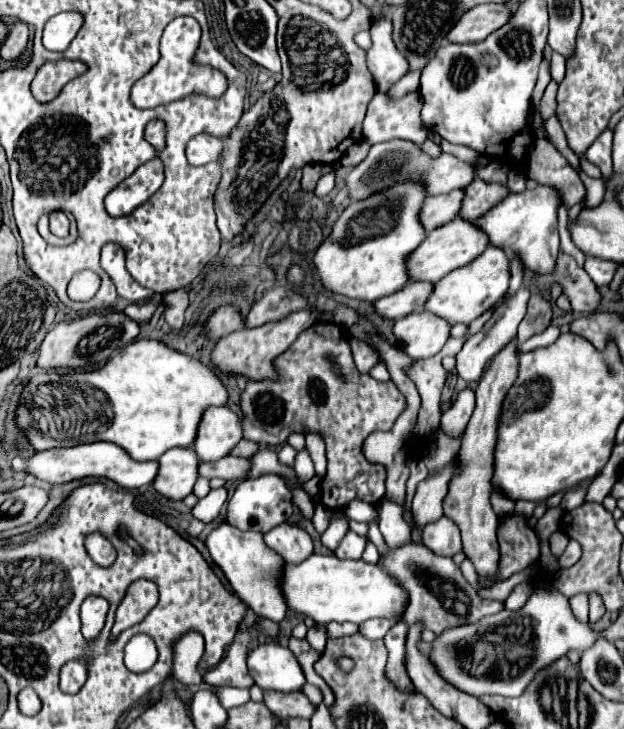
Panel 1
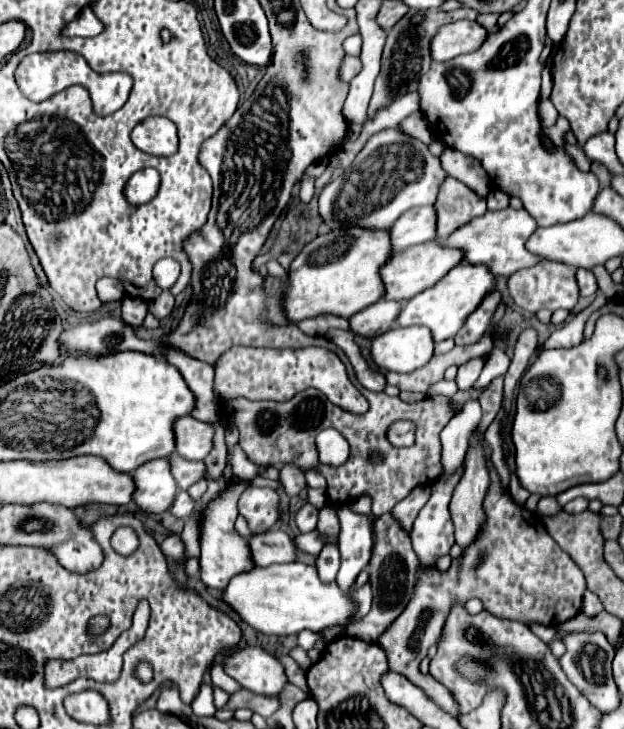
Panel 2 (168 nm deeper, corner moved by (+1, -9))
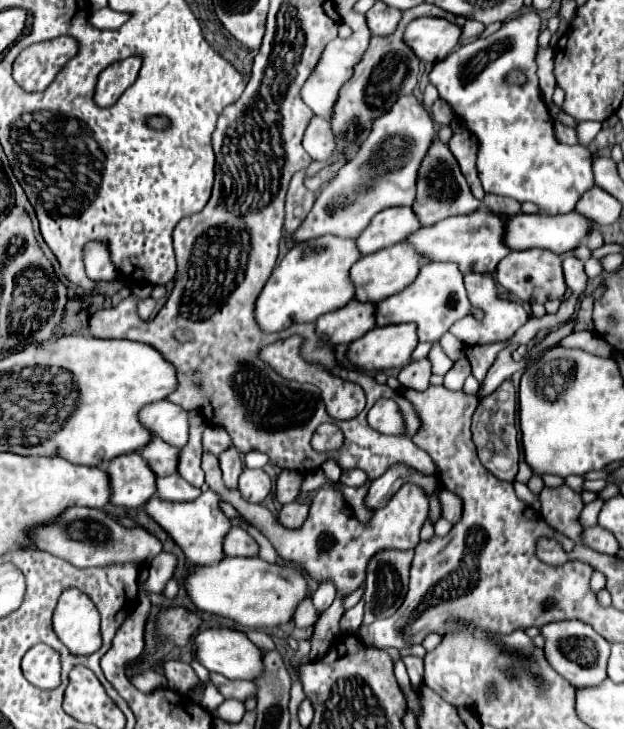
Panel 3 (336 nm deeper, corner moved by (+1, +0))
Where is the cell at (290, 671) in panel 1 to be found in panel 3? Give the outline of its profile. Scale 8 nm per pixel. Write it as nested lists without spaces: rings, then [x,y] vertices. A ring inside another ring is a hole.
[[[203,629],[195,635],[195,659],[213,673],[221,673],[229,679],[255,681],[263,675],[263,651],[241,631],[233,629]]]

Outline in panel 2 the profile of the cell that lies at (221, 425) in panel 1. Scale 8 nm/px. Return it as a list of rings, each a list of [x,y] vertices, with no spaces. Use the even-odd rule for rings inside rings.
[[[191,416],[175,420],[175,450],[187,460],[203,460],[213,446],[213,426]]]

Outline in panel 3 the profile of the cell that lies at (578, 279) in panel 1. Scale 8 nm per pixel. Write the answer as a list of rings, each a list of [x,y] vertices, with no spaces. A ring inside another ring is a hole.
[[[549,249],[511,251],[497,269],[497,283],[503,285],[521,301],[529,301],[529,303],[545,303],[549,299],[563,299],[567,291],[567,283],[561,269],[561,255]]]

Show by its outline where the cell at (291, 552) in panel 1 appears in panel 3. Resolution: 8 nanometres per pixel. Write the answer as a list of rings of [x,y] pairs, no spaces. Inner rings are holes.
[[[241,527],[231,529],[223,549],[229,557],[257,557],[257,553],[259,553],[257,541]]]

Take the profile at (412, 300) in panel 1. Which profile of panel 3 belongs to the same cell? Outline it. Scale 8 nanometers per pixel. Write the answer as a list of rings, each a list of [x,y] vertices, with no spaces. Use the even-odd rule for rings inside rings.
[[[353,299],[345,307],[319,317],[315,321],[317,333],[323,341],[329,341],[333,345],[351,343],[377,325],[375,313],[377,313],[375,303],[363,303]]]

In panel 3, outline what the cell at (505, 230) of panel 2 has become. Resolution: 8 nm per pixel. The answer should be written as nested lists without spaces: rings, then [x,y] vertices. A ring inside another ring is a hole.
[[[477,209],[469,215],[455,215],[439,221],[433,227],[421,227],[419,233],[413,233],[407,237],[431,261],[453,261],[459,265],[461,273],[493,273],[499,265],[499,261],[511,253],[511,249],[505,245],[505,221],[507,217],[503,213]]]

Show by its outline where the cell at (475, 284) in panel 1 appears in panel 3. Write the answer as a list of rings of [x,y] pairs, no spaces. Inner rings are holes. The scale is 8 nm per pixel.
[[[433,261],[423,265],[419,277],[401,293],[387,297],[385,301],[377,303],[377,325],[393,325],[393,323],[417,323],[419,341],[439,341],[449,327],[465,317],[467,311],[467,293],[463,285],[463,273],[455,263],[441,263]]]

